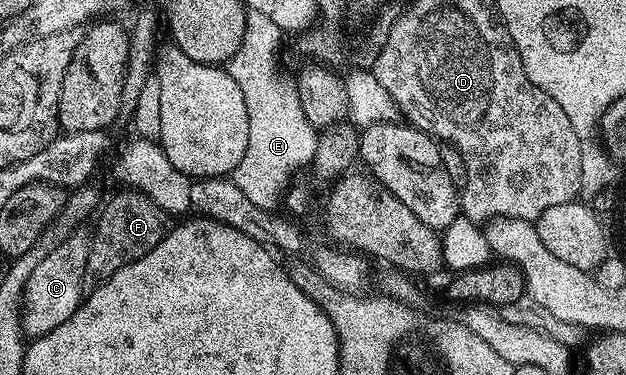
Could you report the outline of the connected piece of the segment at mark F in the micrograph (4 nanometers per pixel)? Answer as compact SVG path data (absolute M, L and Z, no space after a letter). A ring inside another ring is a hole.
M122 188L122 191L107 204L101 207L97 215L98 223L94 226L94 239L91 237L88 242L88 260L86 261L87 271L95 274L95 279L105 280L114 275L117 270L124 268L124 264L132 264L132 260L140 260L160 240L164 240L168 229L168 215L166 211L158 207L146 194L133 188Z

